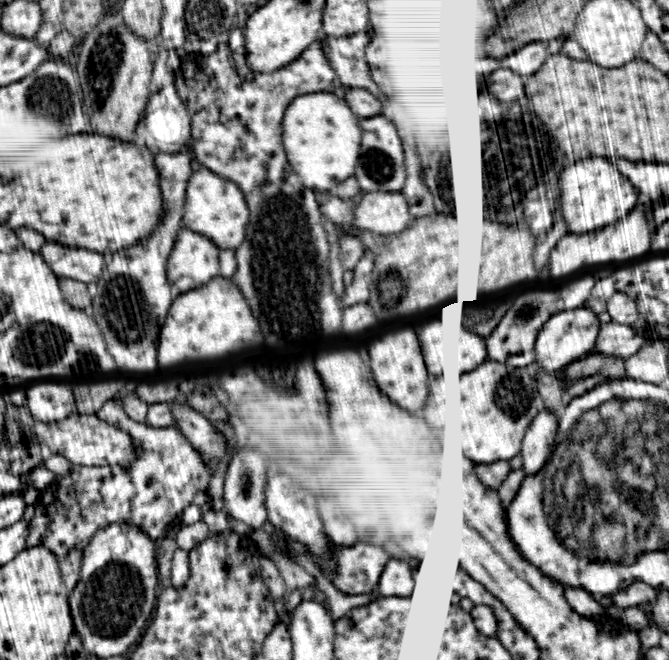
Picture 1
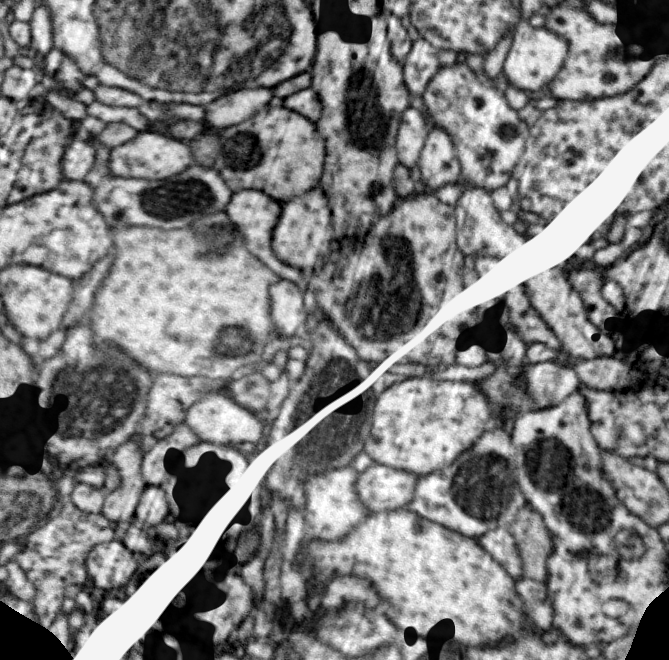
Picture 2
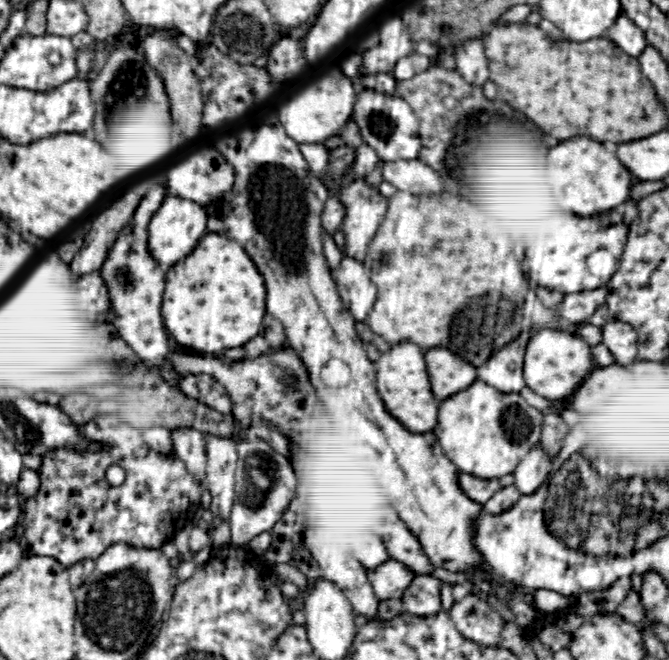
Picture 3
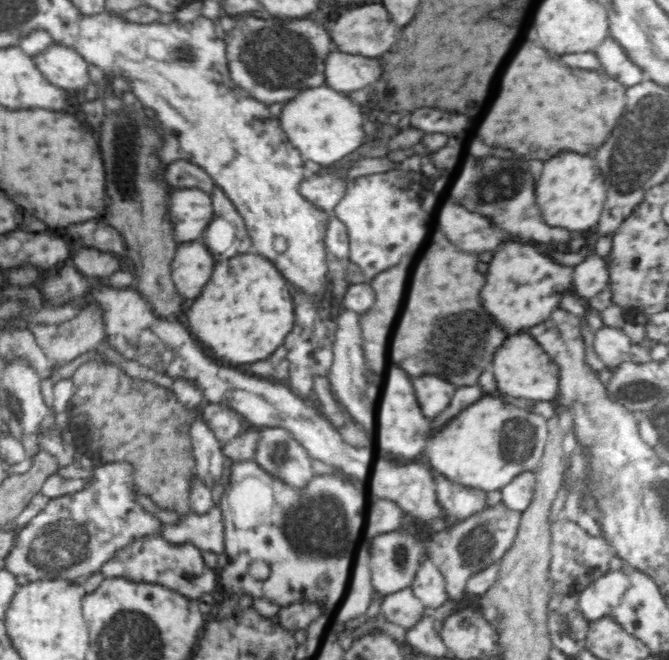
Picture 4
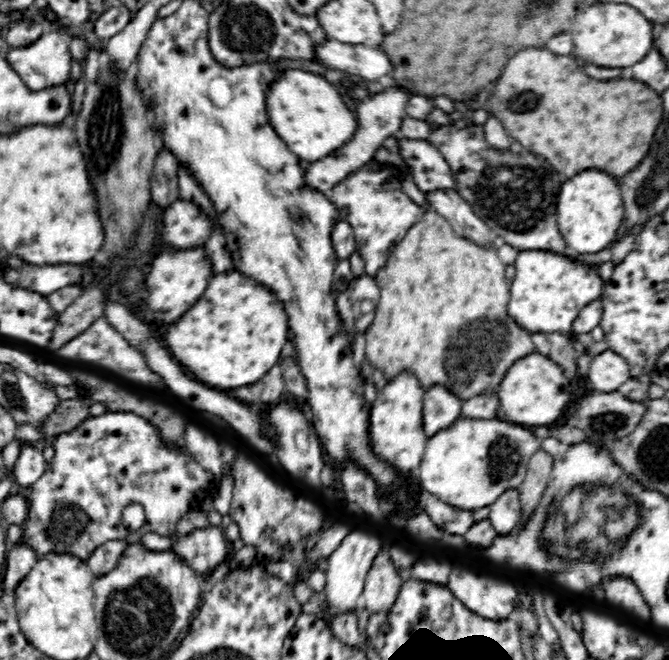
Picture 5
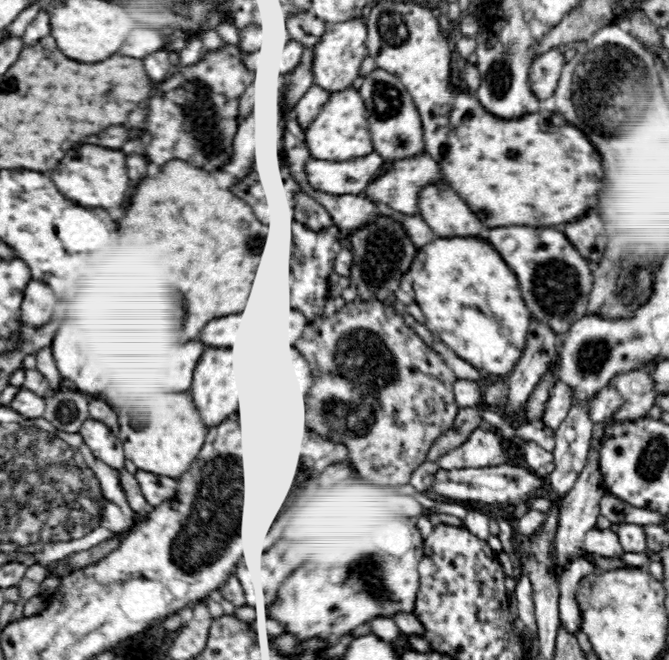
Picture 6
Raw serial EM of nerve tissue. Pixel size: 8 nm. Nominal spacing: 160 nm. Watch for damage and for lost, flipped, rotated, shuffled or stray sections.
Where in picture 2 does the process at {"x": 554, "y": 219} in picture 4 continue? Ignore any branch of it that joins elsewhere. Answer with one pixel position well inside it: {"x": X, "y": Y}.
{"x": 34, "y": 299}

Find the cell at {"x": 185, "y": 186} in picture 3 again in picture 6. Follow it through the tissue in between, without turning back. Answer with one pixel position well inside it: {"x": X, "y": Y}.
{"x": 399, "y": 185}

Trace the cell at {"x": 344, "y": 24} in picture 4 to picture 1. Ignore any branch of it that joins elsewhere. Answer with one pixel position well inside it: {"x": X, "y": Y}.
{"x": 346, "y": 13}

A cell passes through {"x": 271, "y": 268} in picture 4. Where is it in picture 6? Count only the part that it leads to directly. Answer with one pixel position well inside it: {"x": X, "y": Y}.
{"x": 468, "y": 300}

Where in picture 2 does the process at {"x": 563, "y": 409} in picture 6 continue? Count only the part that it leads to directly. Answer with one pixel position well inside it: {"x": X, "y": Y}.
{"x": 549, "y": 382}

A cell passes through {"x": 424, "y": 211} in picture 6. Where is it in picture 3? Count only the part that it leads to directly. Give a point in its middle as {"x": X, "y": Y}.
{"x": 175, "y": 231}

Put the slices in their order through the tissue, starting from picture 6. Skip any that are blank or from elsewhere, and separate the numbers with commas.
6, 2, 1, 3, 5, 4

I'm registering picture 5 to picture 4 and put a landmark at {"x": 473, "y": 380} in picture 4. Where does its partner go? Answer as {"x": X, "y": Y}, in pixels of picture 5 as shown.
{"x": 474, "y": 403}

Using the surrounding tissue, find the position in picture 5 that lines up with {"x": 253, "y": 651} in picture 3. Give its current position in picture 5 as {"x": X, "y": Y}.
{"x": 269, "y": 653}

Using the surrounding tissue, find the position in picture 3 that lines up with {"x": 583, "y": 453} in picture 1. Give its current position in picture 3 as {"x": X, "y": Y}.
{"x": 582, "y": 471}

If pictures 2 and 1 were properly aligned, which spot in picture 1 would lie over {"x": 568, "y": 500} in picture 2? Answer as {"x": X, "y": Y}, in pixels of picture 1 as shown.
{"x": 56, "y": 345}

